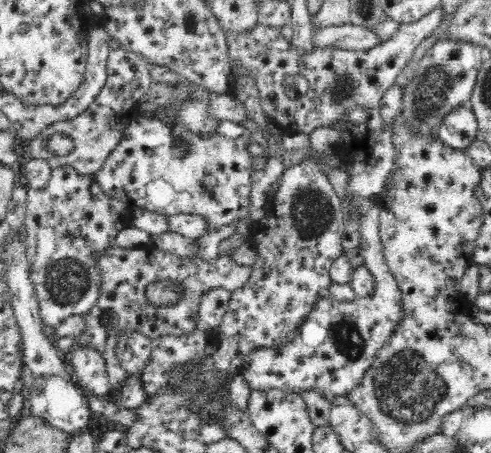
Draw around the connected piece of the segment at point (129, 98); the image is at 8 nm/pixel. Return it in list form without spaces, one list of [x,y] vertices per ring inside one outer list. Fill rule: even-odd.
[[[124,47],[109,51],[106,71],[105,84],[94,101],[88,106],[88,109],[72,120],[46,124],[33,138],[21,144],[24,157],[46,159],[53,169],[72,166],[78,173],[84,175],[95,174],[102,167],[106,156],[116,147],[129,123],[137,120],[140,116],[138,101],[146,95],[146,91],[150,89],[153,82],[150,63],[139,53],[127,50]],[[55,131],[72,136],[74,151],[70,155],[56,157],[46,151],[43,141]]]

